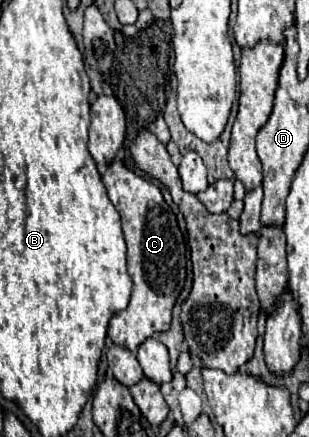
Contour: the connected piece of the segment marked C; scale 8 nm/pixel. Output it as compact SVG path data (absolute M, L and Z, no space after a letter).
M117 159L103 173L103 183L111 203L121 215L127 241L127 269L133 279L131 301L123 311L111 317L107 335L113 343L135 353L147 337L169 329L171 309L185 285L185 241L177 227L177 219L157 185L135 175Z

